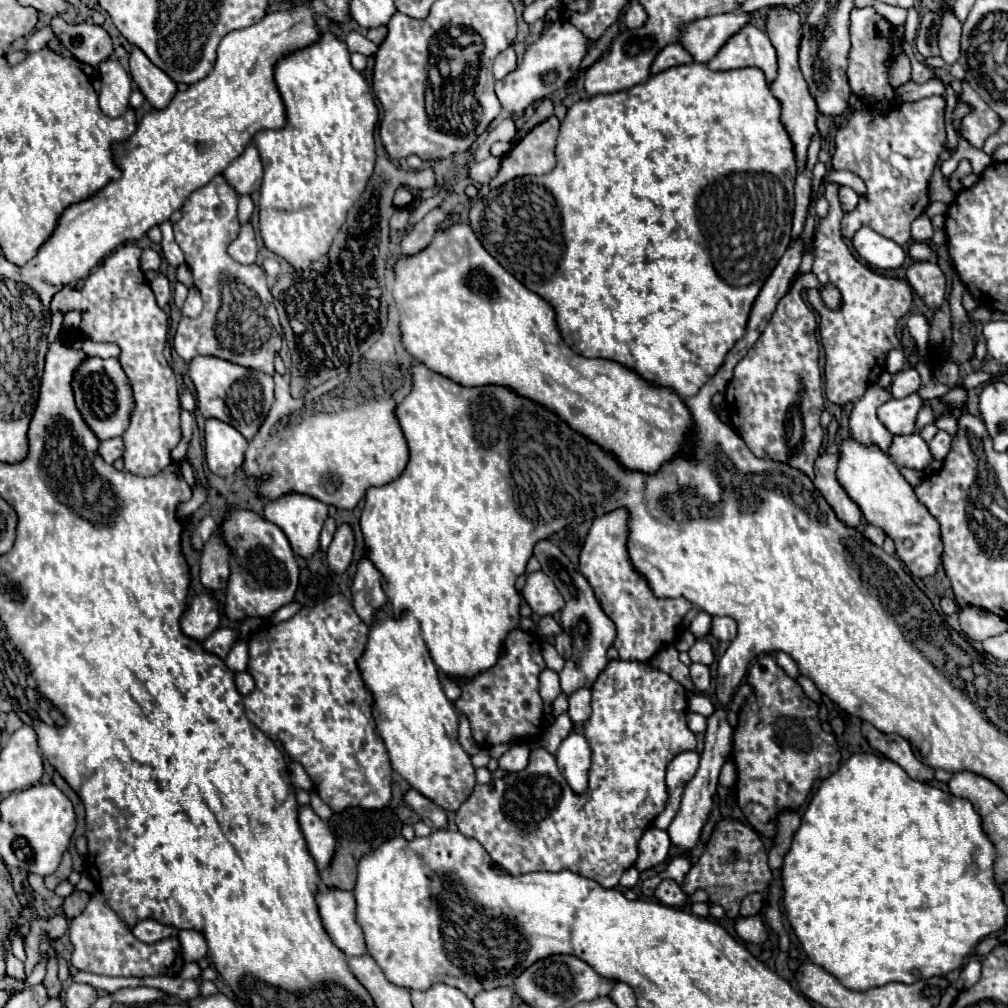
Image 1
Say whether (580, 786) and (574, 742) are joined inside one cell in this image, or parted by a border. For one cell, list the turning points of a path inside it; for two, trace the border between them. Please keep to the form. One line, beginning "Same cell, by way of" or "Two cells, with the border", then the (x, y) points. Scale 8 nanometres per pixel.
Same cell, by way of (571, 761)

